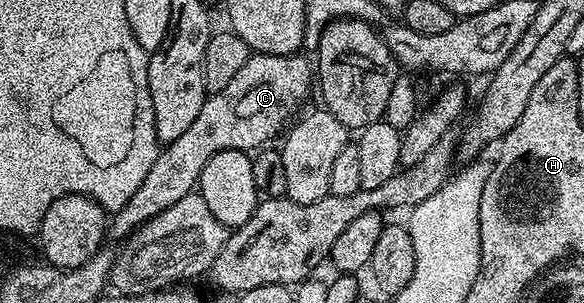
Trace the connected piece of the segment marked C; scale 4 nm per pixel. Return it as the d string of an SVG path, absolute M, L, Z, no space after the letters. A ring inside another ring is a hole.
M252 54L222 90L207 97L192 125L179 138L174 138L174 142L161 147L154 166L150 166L150 174L146 174L146 182L134 192L134 198L122 210L111 213L107 235L123 241L150 222L150 218L162 214L162 210L170 210L174 202L197 191L202 170L214 154L222 154L222 150L251 153L275 141L272 139L276 135L277 139L301 111L300 103L311 88L313 91L314 68L307 55Z

